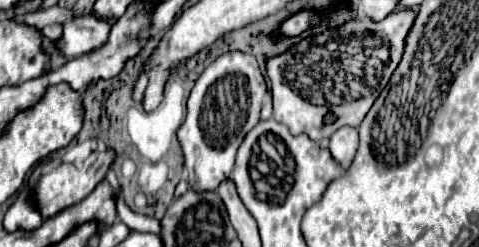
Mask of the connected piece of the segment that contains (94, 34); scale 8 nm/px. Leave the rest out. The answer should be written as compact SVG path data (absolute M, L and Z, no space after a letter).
M96 16L74 18L72 22L64 24L64 32L54 42L54 46L62 56L80 56L82 52L90 52L90 48L98 48L98 44L104 44L108 32L110 24L98 20Z

